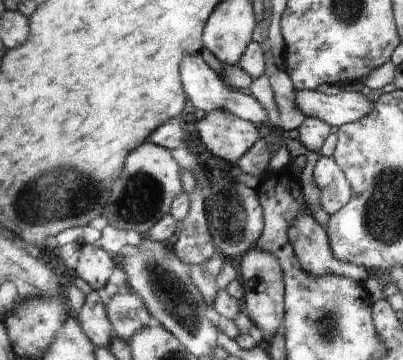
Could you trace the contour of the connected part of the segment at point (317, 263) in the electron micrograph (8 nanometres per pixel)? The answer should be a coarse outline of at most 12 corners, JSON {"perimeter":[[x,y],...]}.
{"perimeter":[[302,210],[289,240],[302,269],[364,284],[365,267],[334,257],[327,231]]}

